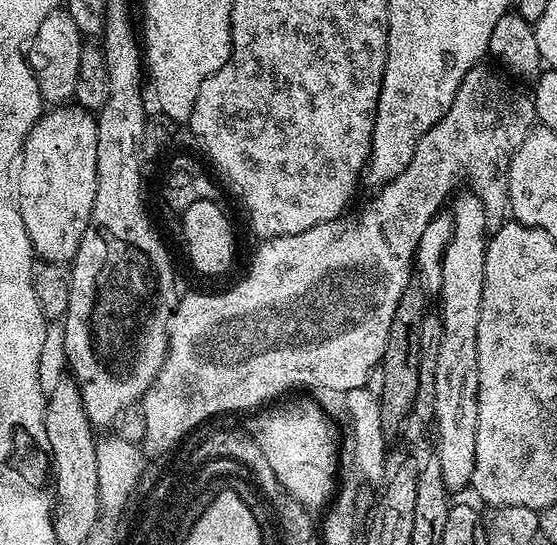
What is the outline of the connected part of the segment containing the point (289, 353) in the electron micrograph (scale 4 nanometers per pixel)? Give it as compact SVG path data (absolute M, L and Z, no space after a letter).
M479 66L468 70L468 74L464 74L464 82L460 82L460 90L456 90L456 98L452 98L452 106L448 106L448 114L444 114L444 118L440 118L440 122L436 122L436 126L432 126L432 130L428 130L428 134L424 134L420 142L416 142L416 154L412 154L412 162L408 162L408 166L404 166L404 170L400 170L400 174L396 174L392 182L381 185L377 189L378 197L355 218L351 228L345 228L342 225L343 221L336 219L329 220L327 224L312 226L312 230L304 230L300 234L271 236L263 239L259 243L262 245L255 250L254 257L250 260L250 269L247 270L246 277L239 284L232 285L227 292L214 292L211 296L190 292L179 299L174 306L174 316L170 319L170 348L166 351L158 377L154 379L152 386L148 386L148 390L142 395L140 401L142 416L146 419L146 440L152 447L173 449L179 442L185 441L191 432L201 429L207 422L226 414L224 412L241 413L248 403L257 402L257 400L264 400L267 403L277 401L287 395L285 392L289 388L323 388L326 392L345 394L357 387L367 387L371 383L370 371L373 368L375 371L382 363L384 346L388 342L388 330L392 326L392 314L396 314L396 302L400 302L400 294L404 294L404 290L412 283L412 265L415 263L420 236L430 220L440 212L443 207L441 204L446 199L447 203L455 195L454 187L457 184L466 184L462 186L478 196L486 215L487 229L501 228L510 216L510 195L508 194L510 163L520 142L524 142L524 138L536 123L534 101L527 93L525 96L520 89L513 88L505 80L506 76L501 71L493 72L486 67Z

